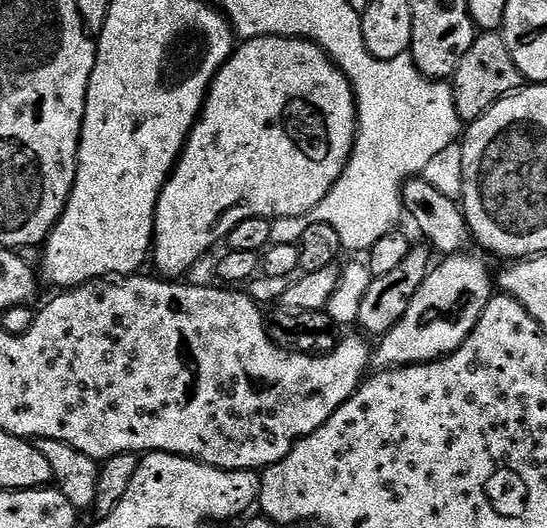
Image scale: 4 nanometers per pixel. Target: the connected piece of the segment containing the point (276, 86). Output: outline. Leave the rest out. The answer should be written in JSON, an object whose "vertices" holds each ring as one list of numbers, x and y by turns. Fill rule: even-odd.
{"vertices":[[250,37,243,43,237,44,233,48,232,53,228,56,228,61,218,71,218,75,212,80,212,85,208,89,208,98,204,100,204,110,200,113,200,117,196,120,196,126,192,129,192,134,188,136,188,141,184,145,184,150,180,152,180,160,176,162,176,167,172,174,169,175,168,181,164,185,164,190,160,193,160,198,156,204,156,232,154,234,154,261,156,257,155,272,164,279,180,279,189,272,189,269,203,256,211,254,220,244,227,238,230,231,234,231,234,227,238,227,238,223,242,223,242,219,254,219,255,217,266,217,269,219,279,219,282,217,304,217,312,209,318,207,318,203,322,203,322,199,326,199,326,195,334,187,334,183,338,183,338,179,342,175,342,171,348,165,348,160,352,157,352,148,356,142,356,97,352,94,352,84,346,79,346,75,337,65,330,60,327,53,321,51,313,41,306,41,303,37]]}

